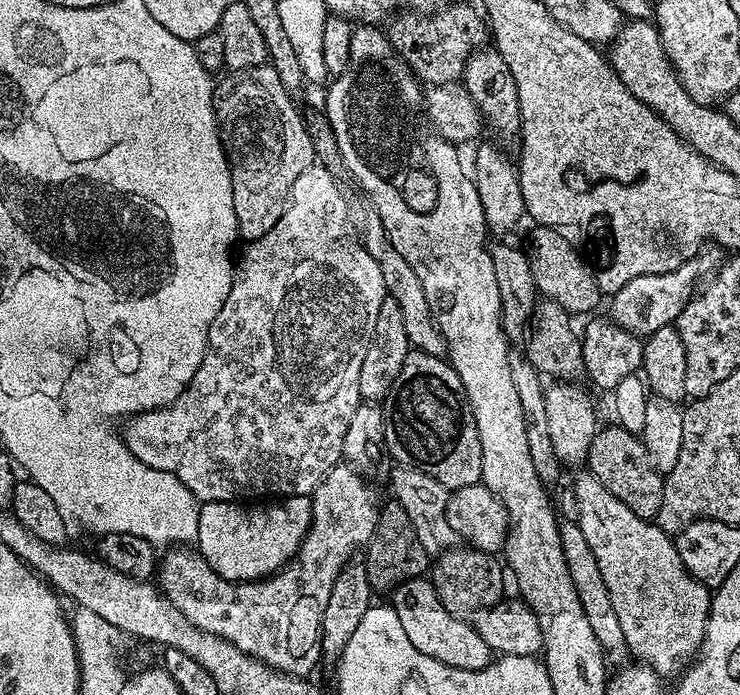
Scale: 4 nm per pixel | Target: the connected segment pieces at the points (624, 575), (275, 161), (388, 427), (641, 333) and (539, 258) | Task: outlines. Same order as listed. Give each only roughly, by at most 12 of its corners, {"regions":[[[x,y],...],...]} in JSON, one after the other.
{"regions":[[[598,478],[572,484],[628,651],[661,678],[712,596],[676,541]],[[267,62],[212,105],[236,230],[262,238],[317,159]],[[409,351],[384,447],[449,490],[481,483],[482,446],[447,359]],[[705,246],[666,274],[630,278],[611,319],[641,338],[675,325],[721,263]],[[533,229],[539,295],[569,314],[598,307],[587,259],[558,230]]]}

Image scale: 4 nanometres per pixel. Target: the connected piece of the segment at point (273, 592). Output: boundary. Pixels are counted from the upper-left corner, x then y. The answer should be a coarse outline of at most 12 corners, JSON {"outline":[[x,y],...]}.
{"outline":[[351,464],[311,494],[312,525],[263,580],[223,580],[184,546],[158,587],[198,630],[273,672],[321,663],[334,578],[374,534]]}

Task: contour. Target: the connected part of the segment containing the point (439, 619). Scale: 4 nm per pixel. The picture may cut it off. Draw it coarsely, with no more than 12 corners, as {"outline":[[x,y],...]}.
{"outline":[[431,579],[402,582],[390,606],[422,654],[482,672],[494,653],[451,616]]}

